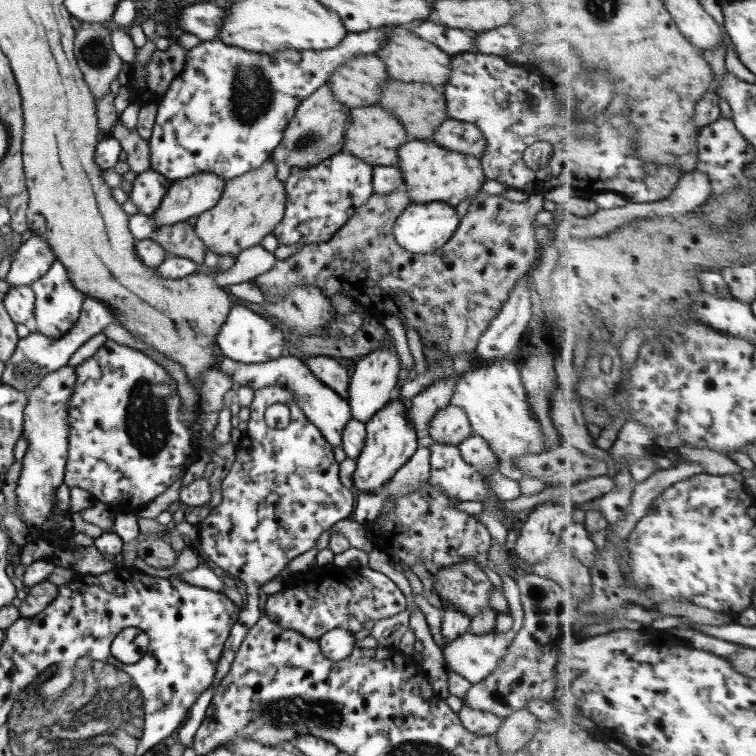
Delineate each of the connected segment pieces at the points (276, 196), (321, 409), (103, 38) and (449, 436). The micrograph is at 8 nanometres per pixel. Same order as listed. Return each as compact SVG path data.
M268 159L255 170L227 179L215 206L192 219L193 231L211 253L218 257L237 257L241 250L260 245L264 236L272 233L284 208L285 186L276 177L275 164Z
M213 342L213 360L214 369L219 373L225 374L231 382L237 382L238 386L247 386L253 391L279 384L287 390L291 390L295 404L302 410L305 418L319 429L321 436L331 445L331 448L341 445L341 433L347 421L351 419L351 413L347 400L341 395L338 395L331 387L325 386L309 371L309 368L304 362L299 359L299 356L285 354L282 357L276 358L268 362L257 364L243 364L243 362L233 362L231 359L221 354L217 349L217 345Z
M81 22L81 24L75 24L74 32L72 50L75 62L83 76L85 86L91 90L91 96L95 101L99 100L101 96L110 92L109 84L115 80L123 62L118 54L115 54L110 42L110 32L105 30L103 25L87 25Z
M450 404L433 414L427 432L436 443L457 446L471 435L471 427L463 409Z

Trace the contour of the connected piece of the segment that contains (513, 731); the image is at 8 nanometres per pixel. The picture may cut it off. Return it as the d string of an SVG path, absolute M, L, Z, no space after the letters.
M525 709L509 714L494 734L498 750L502 754L512 755L522 750L536 732L538 722L538 719Z

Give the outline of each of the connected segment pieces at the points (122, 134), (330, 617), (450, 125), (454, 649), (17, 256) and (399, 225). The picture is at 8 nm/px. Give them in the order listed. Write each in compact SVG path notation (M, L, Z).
M119 116L111 128L110 136L119 142L121 150L128 155L125 164L128 164L129 170L139 174L150 169L148 141L141 139L134 128L125 128L119 122Z
M330 565L328 568L316 567L302 573L291 574L285 580L284 587L281 590L262 595L261 614L285 629L295 630L295 632L299 632L307 638L317 640L328 630L343 626L349 617L353 617L361 623L367 619L375 622L406 610L405 606L407 606L407 600L405 600L401 590L382 573L369 569L369 567L346 566L335 568Z
M453 119L441 122L430 140L437 146L477 158L485 149L485 138L479 132L479 128L469 122Z
M513 622L507 632L491 631L475 635L466 631L451 642L445 640L441 656L446 667L471 684L481 682L485 676L491 674L491 670L495 670L499 660L505 656L519 627Z
M24 236L21 245L13 251L11 266L4 279L9 288L29 285L41 279L56 260L44 236Z
M409 202L393 222L394 240L404 250L411 253L433 253L443 247L450 236L455 233L459 219L454 207L446 202Z

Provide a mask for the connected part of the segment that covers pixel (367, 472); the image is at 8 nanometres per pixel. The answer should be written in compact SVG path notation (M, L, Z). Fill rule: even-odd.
M391 398L381 410L378 410L367 422L364 423L365 440L363 448L360 450L359 455L355 457L355 469L352 474L353 488L357 491L355 494L372 494L378 492L392 476L401 468L407 459L415 452L418 447L416 443L415 428L411 424L411 420L407 418L407 405L401 403L395 398Z

